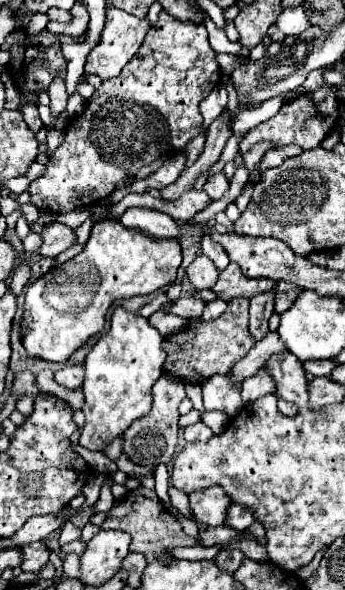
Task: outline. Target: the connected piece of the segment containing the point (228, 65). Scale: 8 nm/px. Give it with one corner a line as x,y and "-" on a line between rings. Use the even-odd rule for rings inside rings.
217,54
216,60
220,65
222,73
227,76
230,76
237,67
251,61
249,56
245,59
239,59
238,57
235,57
235,55
231,54

